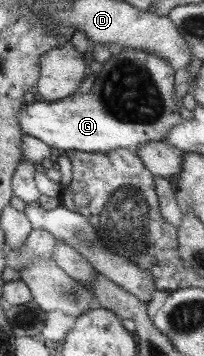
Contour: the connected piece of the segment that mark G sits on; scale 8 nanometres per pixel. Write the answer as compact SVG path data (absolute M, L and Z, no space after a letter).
M123 49L119 55L100 64L91 91L73 95L55 102L33 101L22 106L17 116L24 134L37 138L57 153L80 151L83 153L106 154L116 149L137 152L137 147L147 142L160 142L169 130L182 122L177 114L177 104L173 98L173 68L161 56L133 49Z

